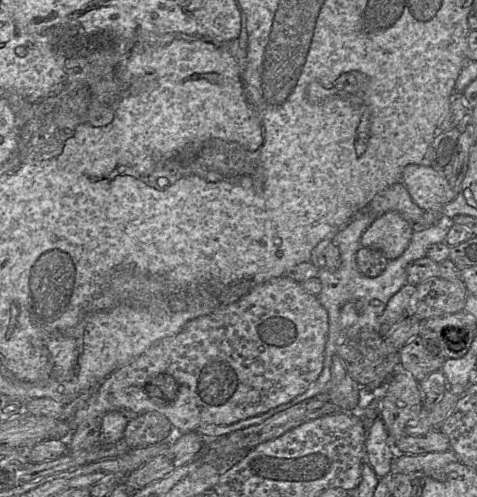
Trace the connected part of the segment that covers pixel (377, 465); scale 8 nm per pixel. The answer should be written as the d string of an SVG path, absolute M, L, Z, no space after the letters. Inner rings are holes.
M375 418L367 429L366 462L383 478L391 472L391 462L396 455L383 421Z

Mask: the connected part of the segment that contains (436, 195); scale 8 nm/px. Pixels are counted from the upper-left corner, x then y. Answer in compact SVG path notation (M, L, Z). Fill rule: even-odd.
M426 163L406 166L401 182L412 200L424 211L441 208L455 198L448 180Z

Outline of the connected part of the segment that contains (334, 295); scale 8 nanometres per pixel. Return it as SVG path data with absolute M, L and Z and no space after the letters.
M360 210L346 226L331 238L340 251L341 264L339 268L335 271L328 271L326 269L319 269L318 271L317 278L322 284L322 291L317 295L317 298L328 312L329 328L324 366L317 381L307 391L288 403L279 405L265 413L229 425L208 424L200 426L197 432L205 439L218 438L233 431L260 424L273 415L327 390L333 380L331 371L332 358L336 354L339 337L353 337L363 331L376 331L378 333L380 331L379 316L383 313L389 299L407 283L407 266L415 260L426 257L427 250L433 244L444 242L447 236L447 224L445 223L437 223L423 228L415 227L410 243L405 251L399 257L389 260L385 269L378 276L367 277L358 269L356 253L362 247L360 245L362 234L375 218L376 216L374 215L365 215L365 210Z

